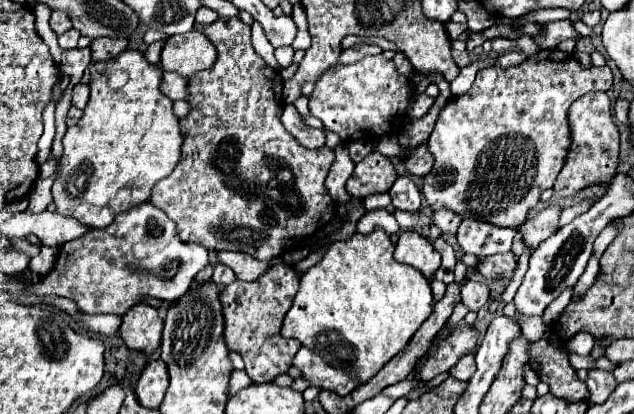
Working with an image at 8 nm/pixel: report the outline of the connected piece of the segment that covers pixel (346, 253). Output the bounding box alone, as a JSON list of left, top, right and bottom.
[282,228,434,384]

